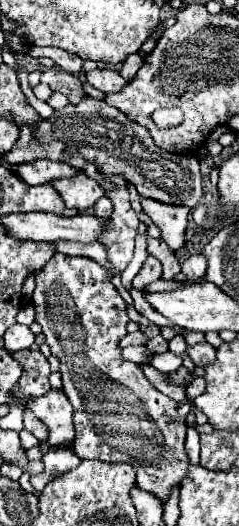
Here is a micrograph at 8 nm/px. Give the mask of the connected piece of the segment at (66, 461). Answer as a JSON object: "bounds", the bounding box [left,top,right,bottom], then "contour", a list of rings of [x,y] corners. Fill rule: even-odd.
{"bounds":[31,449,79,491],"contour":[[[49,449],[45,455],[43,455],[43,473],[39,475],[31,475],[31,485],[37,489],[37,491],[43,491],[43,487],[59,477],[63,471],[71,471],[73,467],[79,465],[79,457],[71,451],[71,449]]]}

